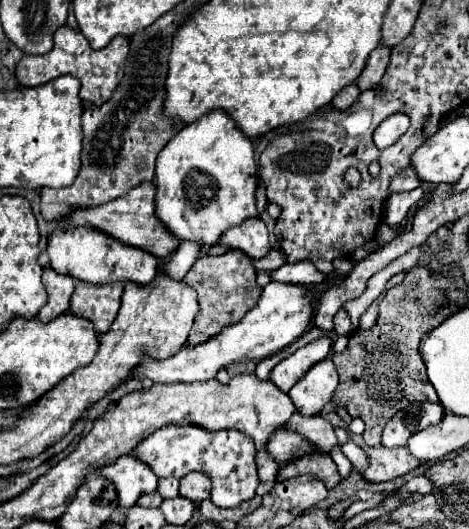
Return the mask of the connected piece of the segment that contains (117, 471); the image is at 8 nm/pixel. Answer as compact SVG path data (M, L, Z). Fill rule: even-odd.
M129 452L127 456L119 456L115 464L109 464L103 468L103 476L107 476L119 494L119 504L125 508L131 508L139 496L151 494L157 490L157 476L135 456L135 452Z

